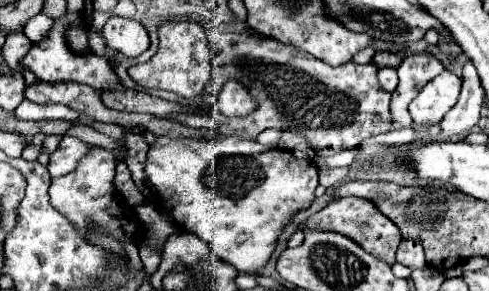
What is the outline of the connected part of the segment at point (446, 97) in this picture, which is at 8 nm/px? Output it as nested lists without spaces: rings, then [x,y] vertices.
[[[444,71],[442,75],[428,81],[420,89],[418,97],[414,97],[414,101],[410,103],[410,115],[414,123],[438,123],[456,105],[458,93],[460,77],[450,71]]]

